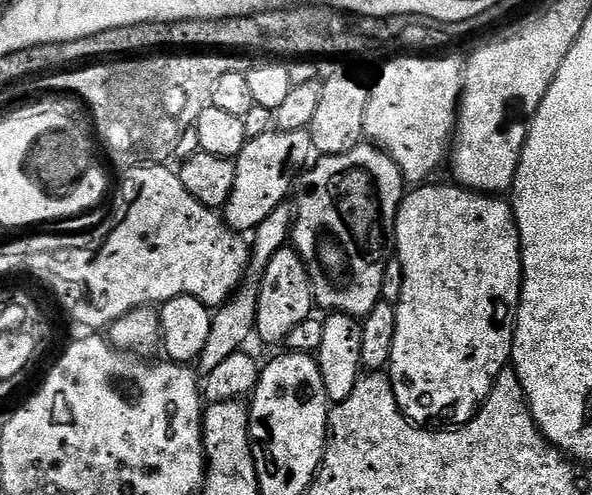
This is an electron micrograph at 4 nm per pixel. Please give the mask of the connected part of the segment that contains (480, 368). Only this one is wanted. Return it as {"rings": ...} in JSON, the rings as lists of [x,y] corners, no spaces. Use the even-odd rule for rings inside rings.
{"rings":[[[424,183],[412,188],[399,204],[399,214],[395,220],[395,236],[393,249],[401,263],[403,272],[403,286],[401,299],[395,305],[397,315],[397,331],[393,335],[393,351],[389,376],[393,395],[399,404],[399,410],[412,423],[431,423],[427,421],[451,421],[452,426],[466,425],[476,413],[479,406],[491,394],[491,388],[499,378],[499,372],[508,368],[511,360],[511,348],[515,345],[515,320],[519,314],[519,296],[523,290],[523,248],[519,242],[519,228],[515,222],[515,210],[510,204],[503,202],[499,195],[477,193],[462,188],[454,183],[435,185]]]}

